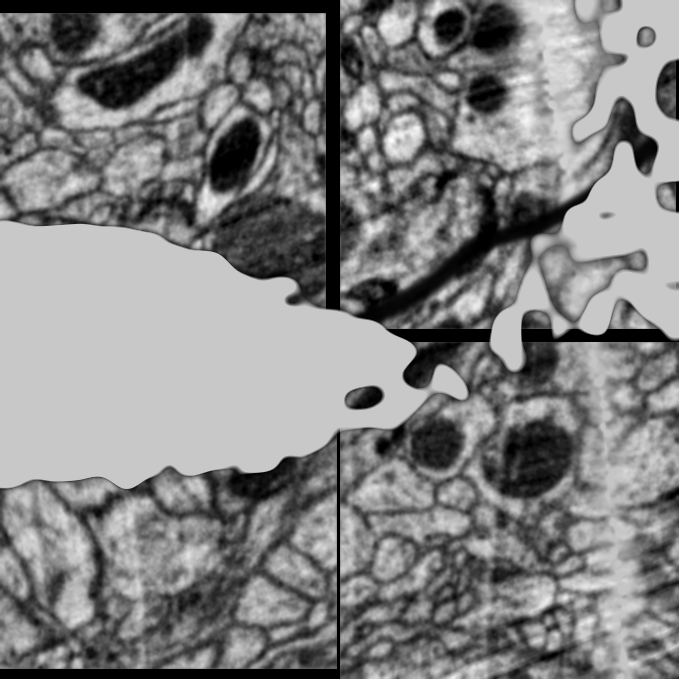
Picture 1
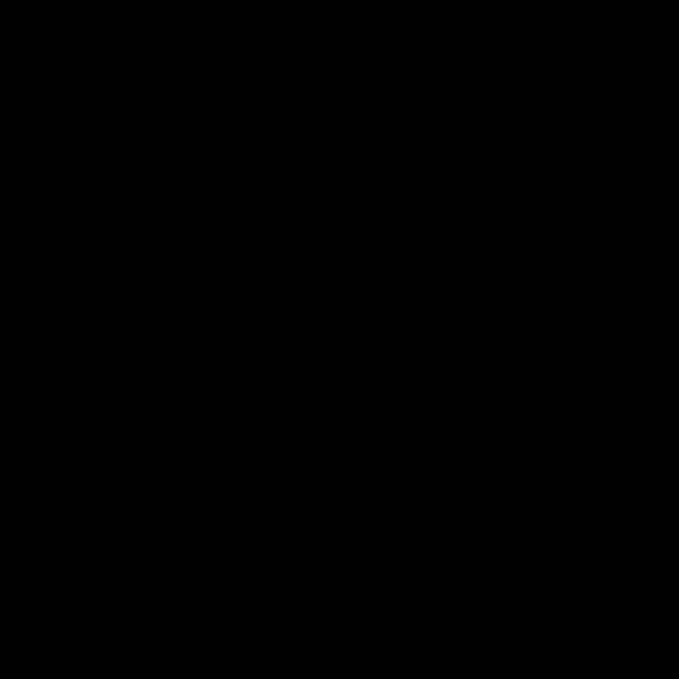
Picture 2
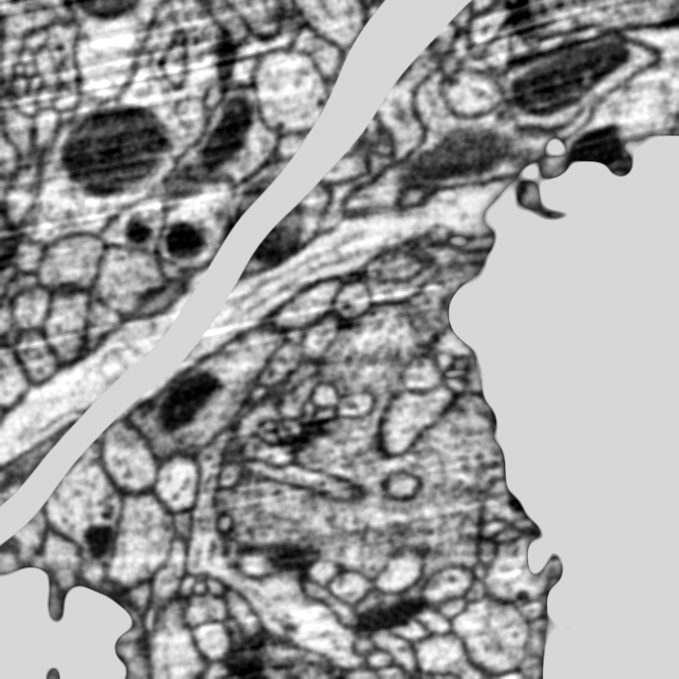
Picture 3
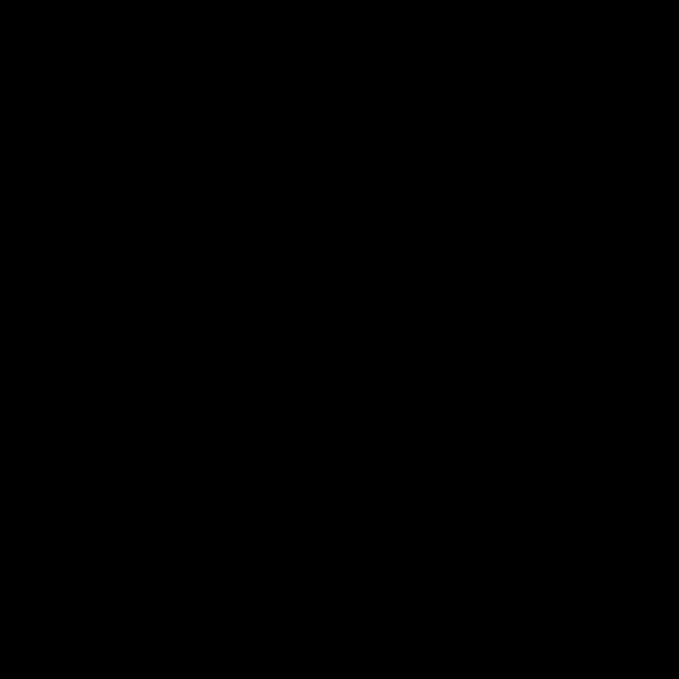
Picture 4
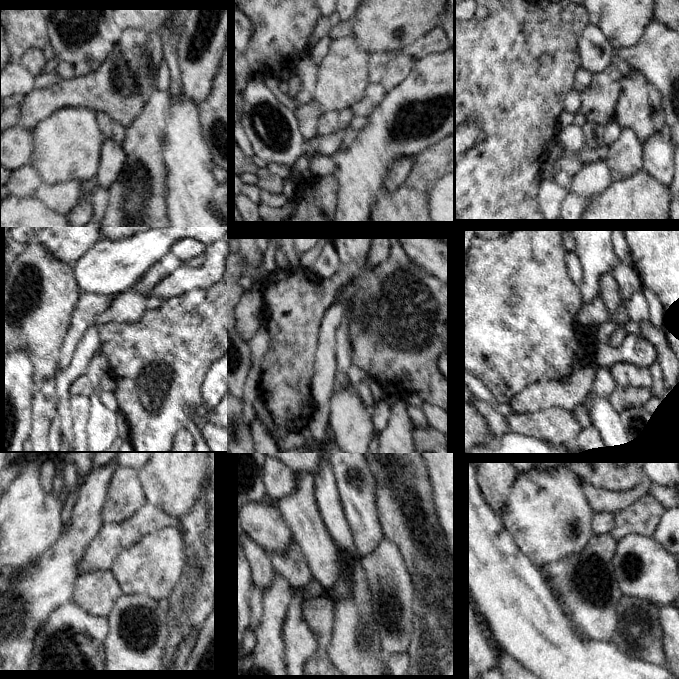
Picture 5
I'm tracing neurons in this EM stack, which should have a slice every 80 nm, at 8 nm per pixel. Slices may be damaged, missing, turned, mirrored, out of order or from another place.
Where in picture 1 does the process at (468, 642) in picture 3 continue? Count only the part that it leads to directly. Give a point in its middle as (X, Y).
(42, 183)

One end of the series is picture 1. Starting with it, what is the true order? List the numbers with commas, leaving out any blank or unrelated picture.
1, 5, 3

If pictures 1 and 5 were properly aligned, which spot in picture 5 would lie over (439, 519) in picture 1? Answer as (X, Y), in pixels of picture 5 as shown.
(102, 558)

